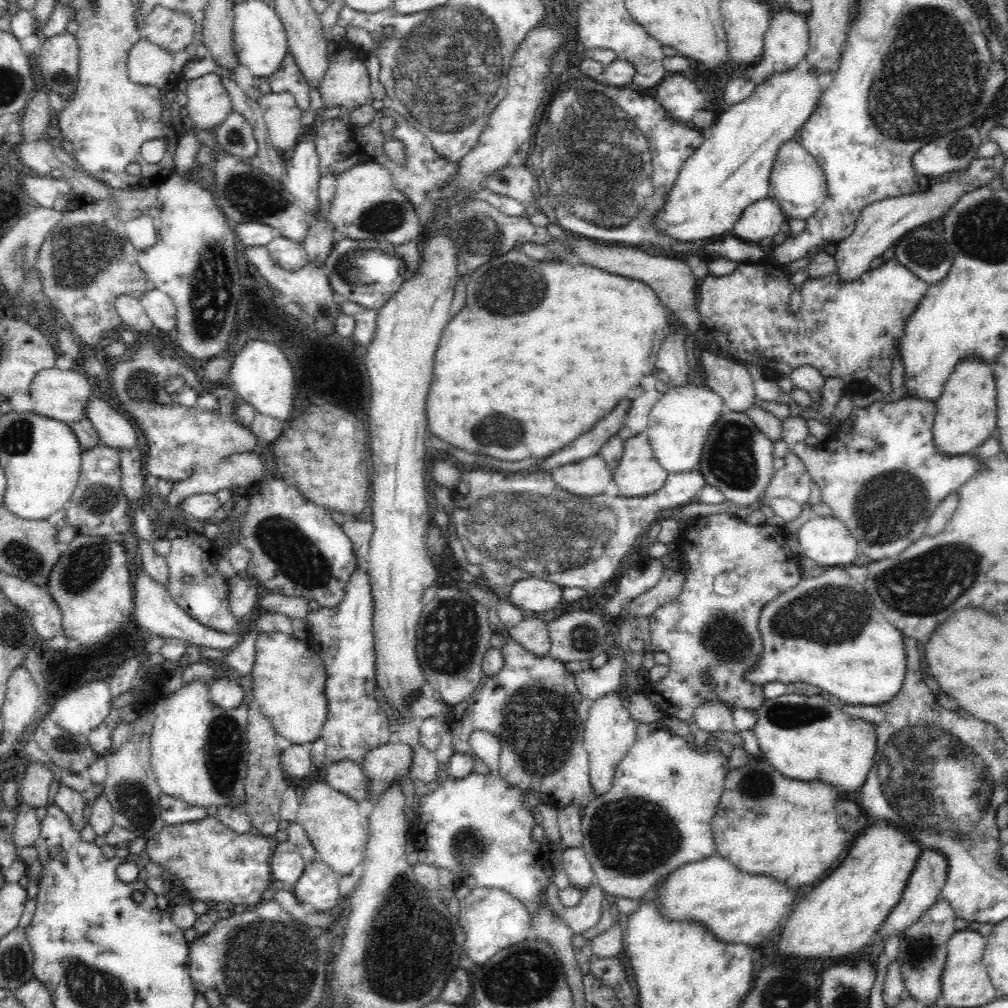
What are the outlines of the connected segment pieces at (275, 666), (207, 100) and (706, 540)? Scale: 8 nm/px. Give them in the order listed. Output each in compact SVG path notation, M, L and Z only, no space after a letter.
M264 632L258 636L255 647L256 660L250 672L255 702L277 735L293 744L310 745L321 737L328 714L324 688L327 676L322 657L306 641L282 632Z
M206 74L187 82L188 115L194 125L207 130L217 127L233 112L221 76Z
M722 513L702 522L702 530L694 536L687 536L690 546L677 546L678 559L676 570L686 576L680 596L673 601L660 605L649 617L651 650L668 653L668 674L656 684L650 684L643 691L646 697L660 694L670 706L670 714L689 724L691 734L700 732L695 723L693 712L704 701L720 701L756 711L765 695L762 685L751 685L746 681L744 672L754 668L762 658L762 633L759 630L759 617L764 606L780 594L785 594L803 579L802 567L798 556L791 553L787 541L788 530L776 525L762 523L751 525L740 521L734 514Z

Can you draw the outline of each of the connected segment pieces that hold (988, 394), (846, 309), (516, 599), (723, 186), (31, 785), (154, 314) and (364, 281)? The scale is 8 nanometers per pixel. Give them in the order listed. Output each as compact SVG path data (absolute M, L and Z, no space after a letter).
M974 357L960 360L935 403L937 409L932 434L938 452L946 456L972 454L997 429L996 383L991 363Z
M893 258L851 281L842 281L836 272L818 278L808 277L799 286L800 308L792 313L788 309L788 302L790 294L798 290L798 285L788 281L780 264L778 266L766 259L757 264L740 263L732 274L726 276L708 273L698 284L697 309L702 328L718 342L719 349L740 363L754 364L769 380L788 378L795 368L810 365L825 377L841 378L848 392L876 389L889 394L892 390L890 370L892 360L896 357L896 341L928 287L927 282L920 280L917 274Z
M526 578L516 582L508 600L530 615L545 615L558 611L563 589L540 578Z
M801 63L795 70L775 73L769 80L757 84L751 96L727 106L716 123L706 132L705 142L688 157L666 195L664 208L656 214L653 228L678 242L710 242L727 236L739 222L744 210L756 200L768 197L769 180L778 148L784 142L798 139L799 128L808 122L824 94L818 83L819 75L809 65Z
M32 763L27 765L26 773L20 782L19 800L32 807L46 807L50 782L54 779L52 770L46 765Z
M158 288L148 289L139 301L144 307L153 326L162 332L168 332L176 326L176 305L174 301Z
M345 237L332 244L332 250L322 269L340 300L349 300L378 311L404 282L401 266L401 258L389 254L384 246L380 246L380 242Z

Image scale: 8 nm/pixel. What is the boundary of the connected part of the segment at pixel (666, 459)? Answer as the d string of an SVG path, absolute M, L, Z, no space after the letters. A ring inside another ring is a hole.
M688 380L686 384L672 387L659 395L650 411L645 433L654 451L654 457L668 474L698 468L702 446L716 420L722 416L725 408L723 405L722 397L705 382L698 386Z

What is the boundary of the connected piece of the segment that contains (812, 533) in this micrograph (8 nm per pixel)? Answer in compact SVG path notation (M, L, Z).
M815 517L796 533L803 553L823 568L850 566L862 560L856 537L834 517Z

